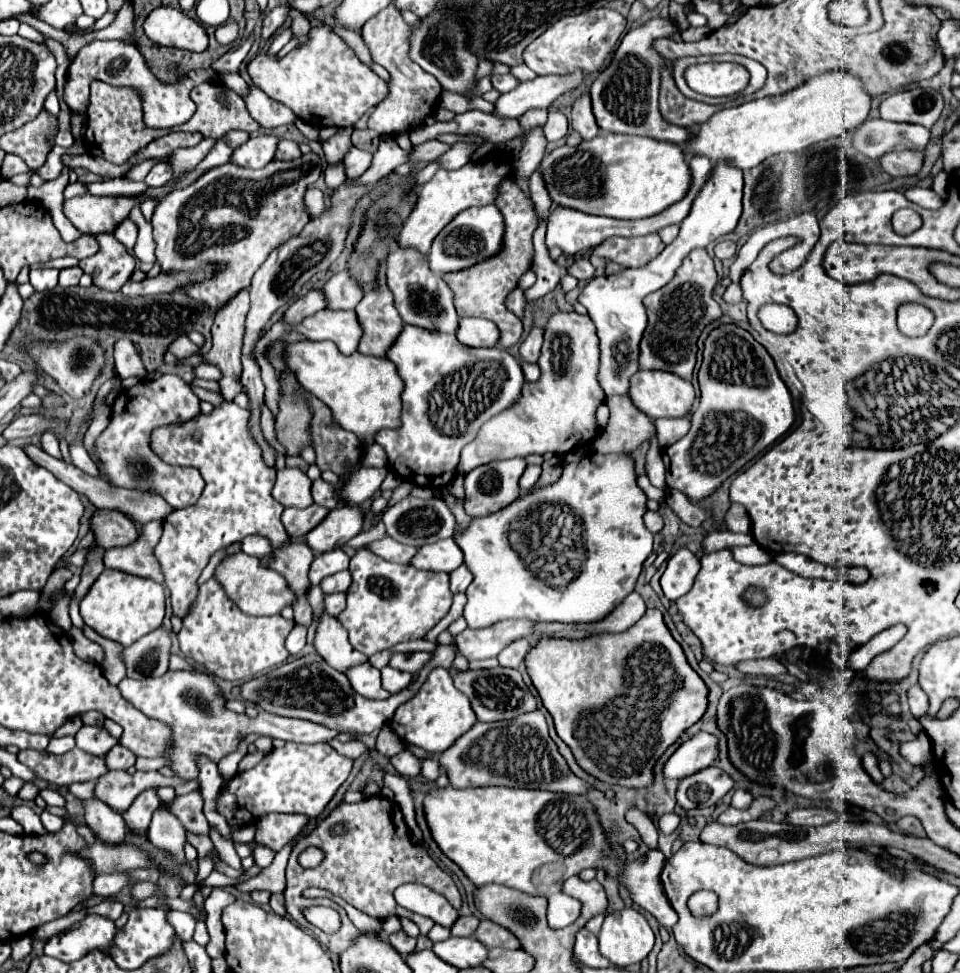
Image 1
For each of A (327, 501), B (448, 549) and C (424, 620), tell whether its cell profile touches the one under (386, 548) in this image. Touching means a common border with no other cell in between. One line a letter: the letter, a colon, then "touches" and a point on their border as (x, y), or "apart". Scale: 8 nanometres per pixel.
A: apart
B: touches (414, 555)
C: touches (385, 558)

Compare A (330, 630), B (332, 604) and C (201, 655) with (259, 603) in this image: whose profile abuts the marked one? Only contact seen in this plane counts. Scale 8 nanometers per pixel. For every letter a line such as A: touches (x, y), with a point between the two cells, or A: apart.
A: apart
B: apart
C: touches (238, 606)

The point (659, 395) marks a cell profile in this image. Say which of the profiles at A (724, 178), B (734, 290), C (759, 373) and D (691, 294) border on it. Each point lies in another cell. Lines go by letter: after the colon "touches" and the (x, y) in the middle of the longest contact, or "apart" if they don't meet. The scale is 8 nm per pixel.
A: touches (629, 382)
B: apart
C: touches (692, 407)
D: touches (668, 372)

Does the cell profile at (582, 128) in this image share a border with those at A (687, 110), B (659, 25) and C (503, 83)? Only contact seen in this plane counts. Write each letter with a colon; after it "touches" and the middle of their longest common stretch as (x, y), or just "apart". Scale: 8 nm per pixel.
A: apart
B: touches (592, 112)
C: apart

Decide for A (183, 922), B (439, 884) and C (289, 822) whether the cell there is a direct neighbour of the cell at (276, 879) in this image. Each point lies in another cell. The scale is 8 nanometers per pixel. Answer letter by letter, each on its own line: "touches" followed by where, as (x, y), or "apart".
A: apart
B: touches (290, 855)
C: touches (294, 835)

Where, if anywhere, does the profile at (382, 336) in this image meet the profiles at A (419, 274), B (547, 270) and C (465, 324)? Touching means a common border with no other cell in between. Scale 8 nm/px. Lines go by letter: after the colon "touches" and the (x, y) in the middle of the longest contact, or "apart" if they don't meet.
A: touches (392, 295)
B: apart
C: apart

